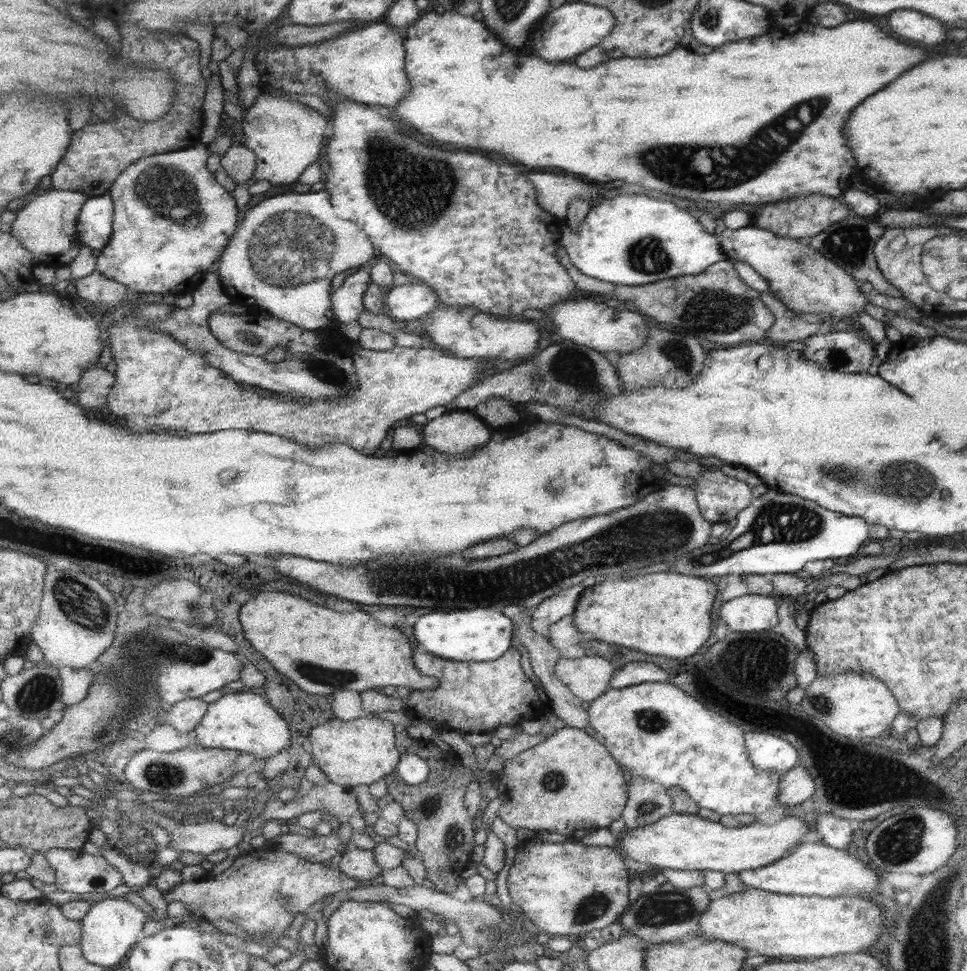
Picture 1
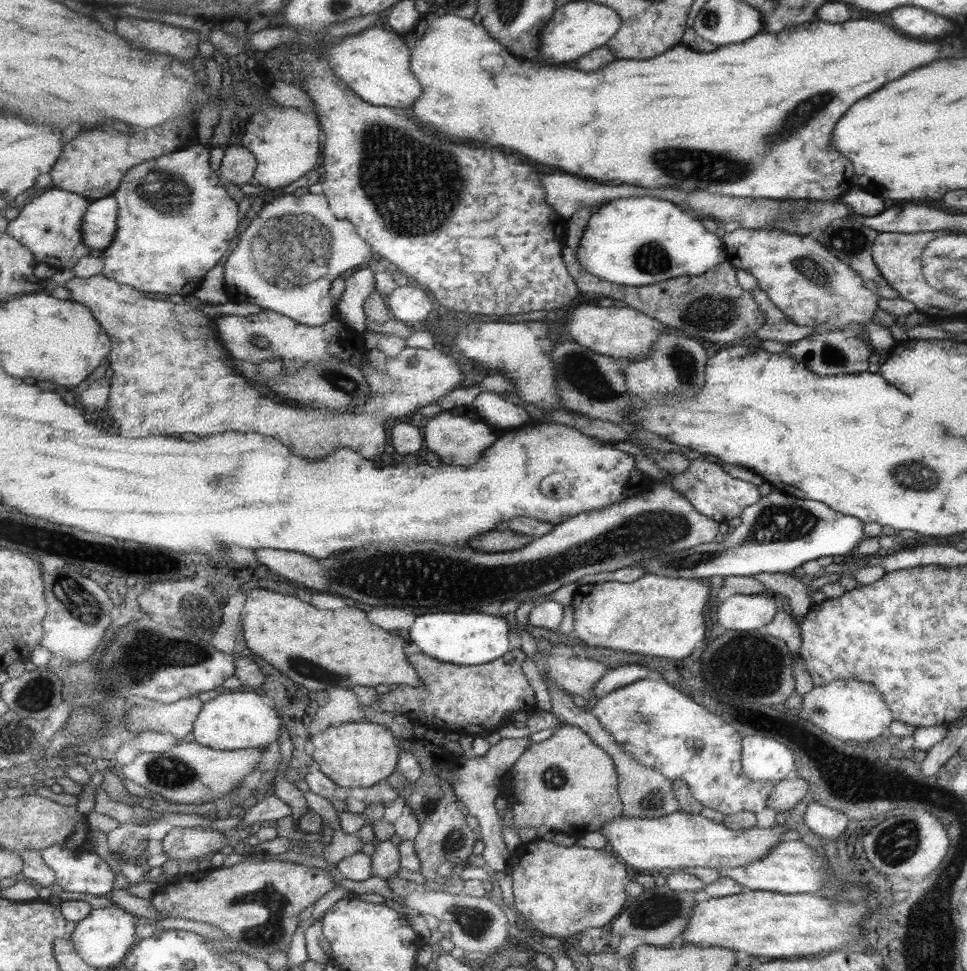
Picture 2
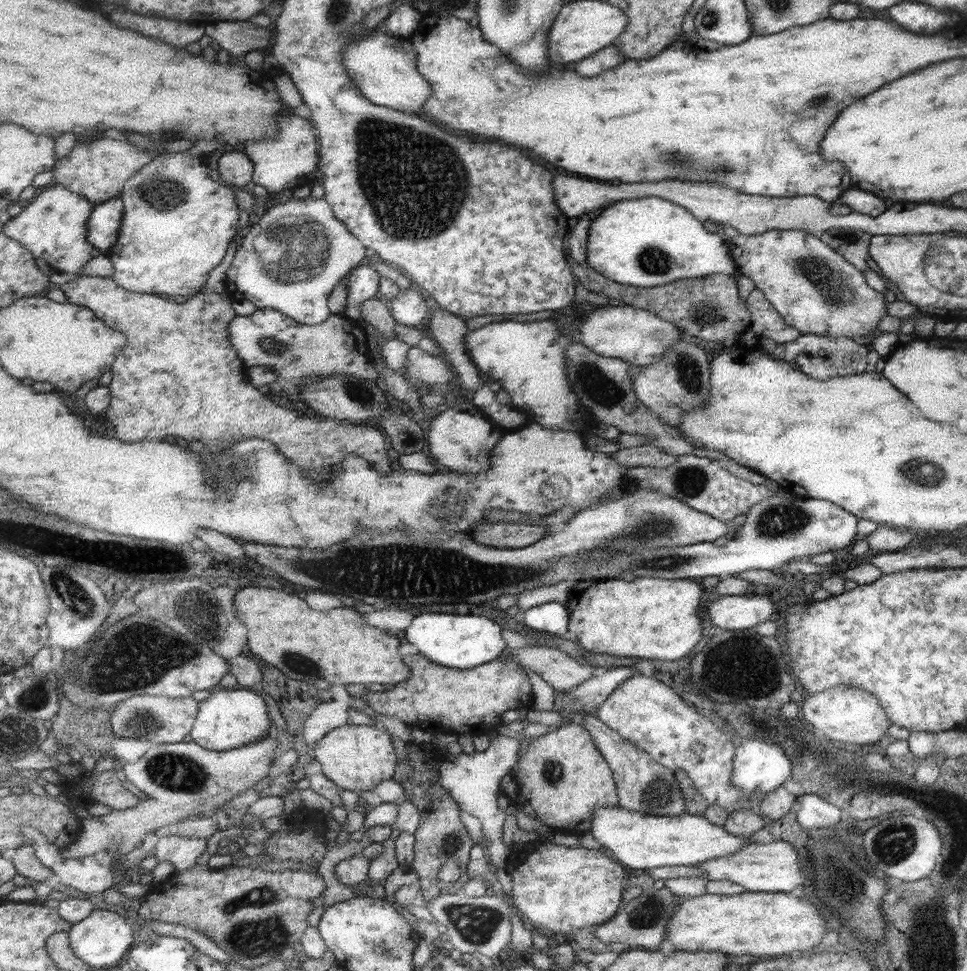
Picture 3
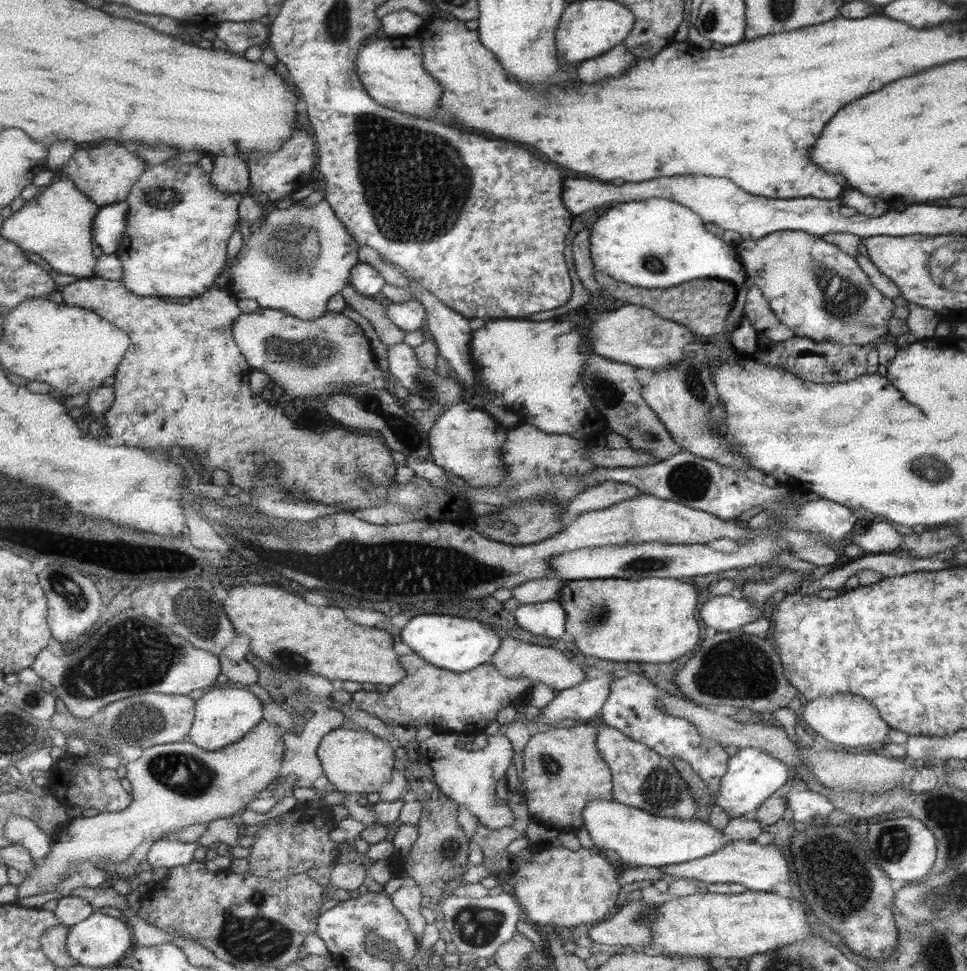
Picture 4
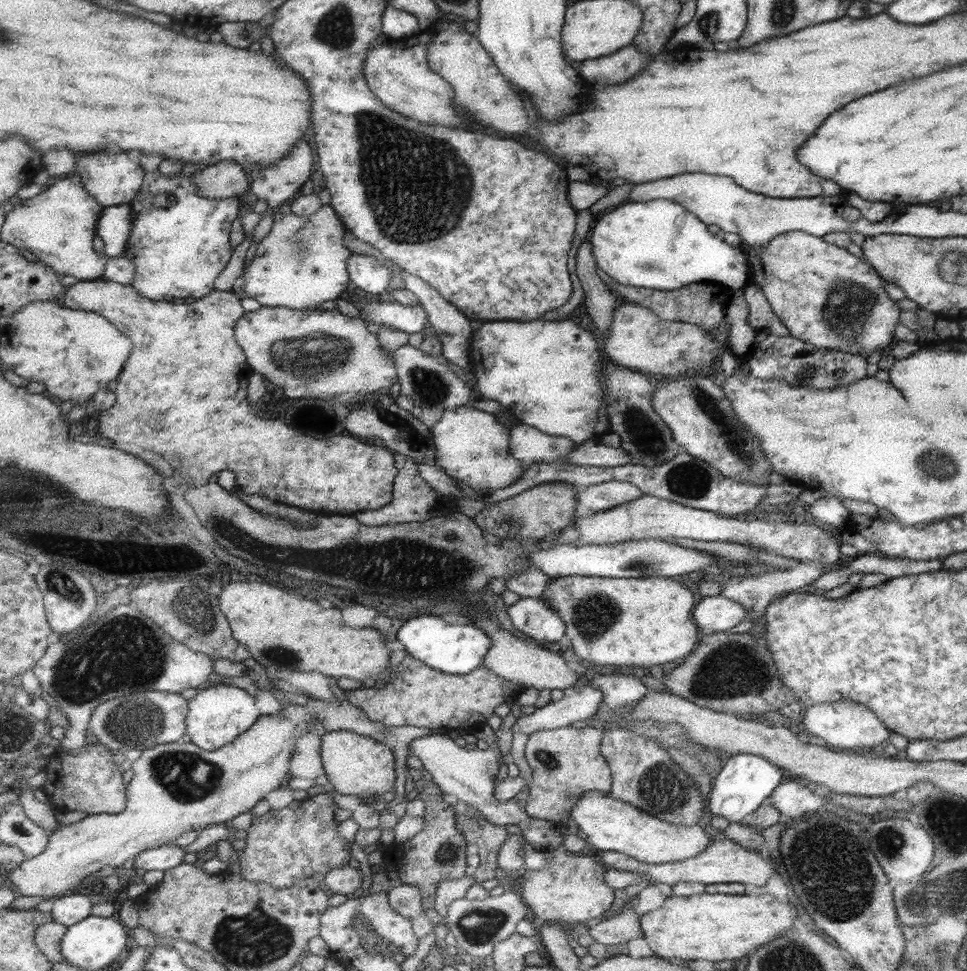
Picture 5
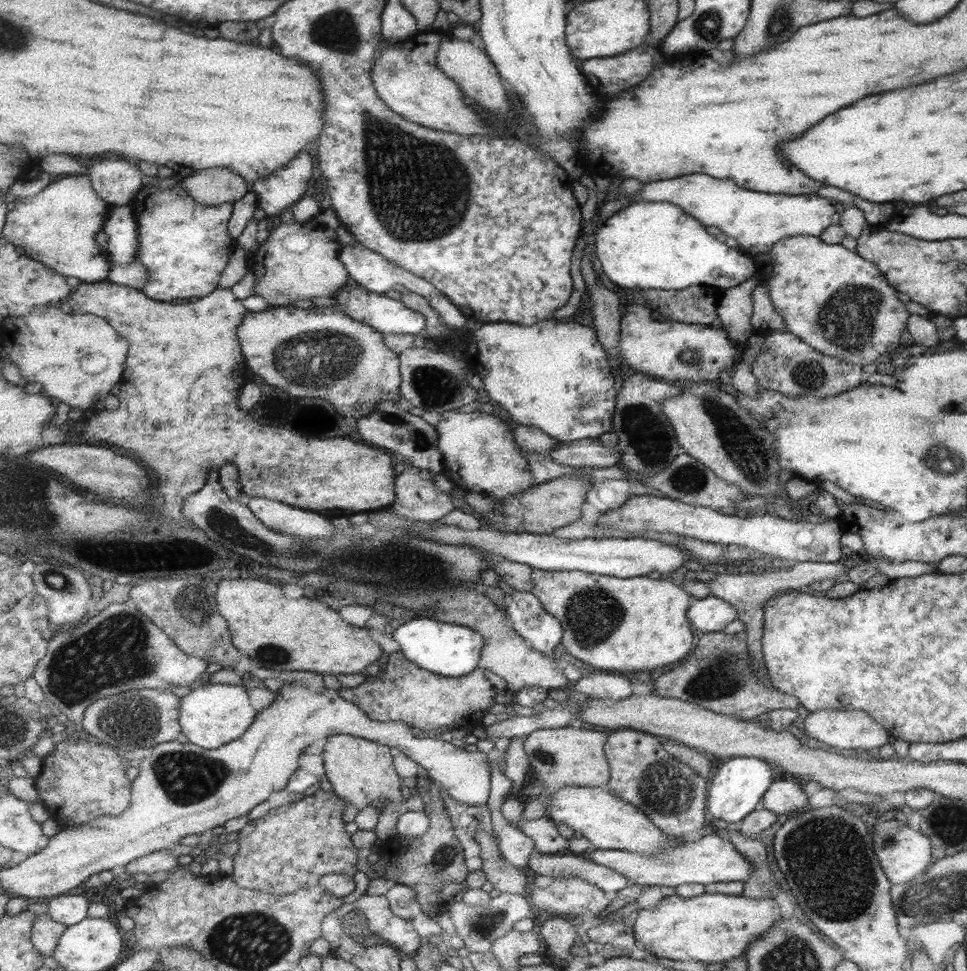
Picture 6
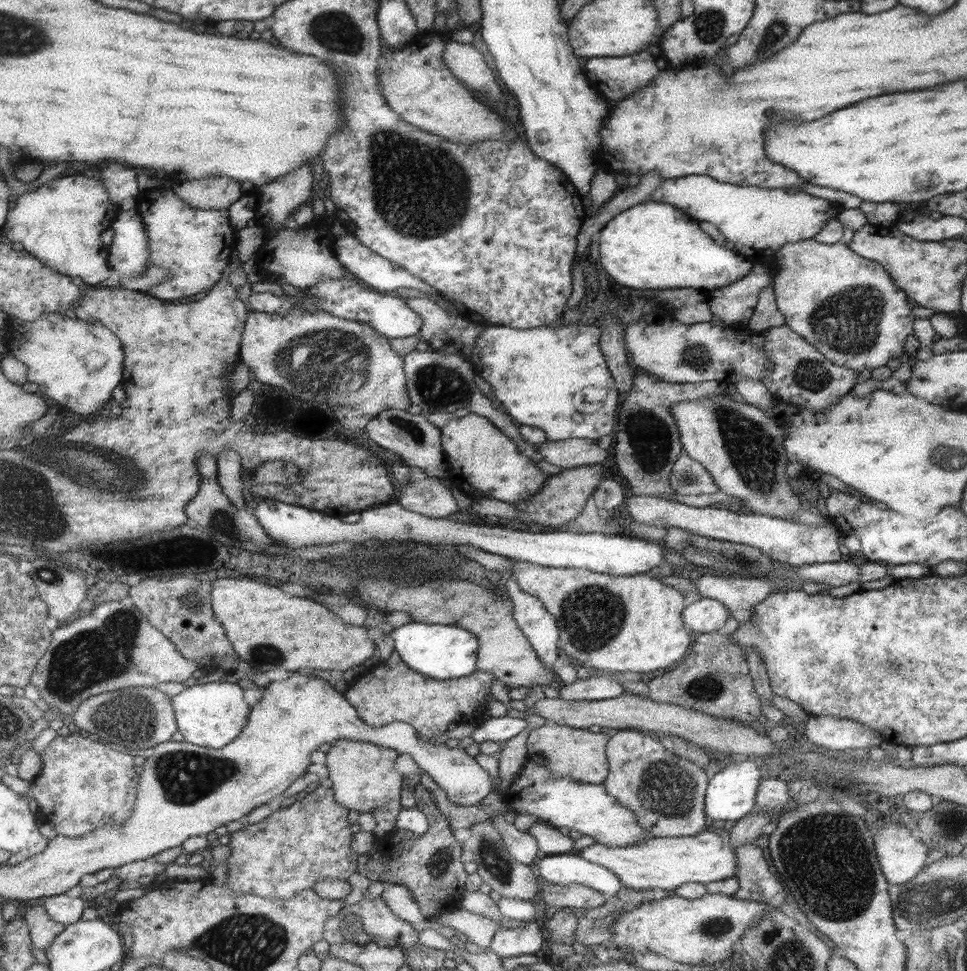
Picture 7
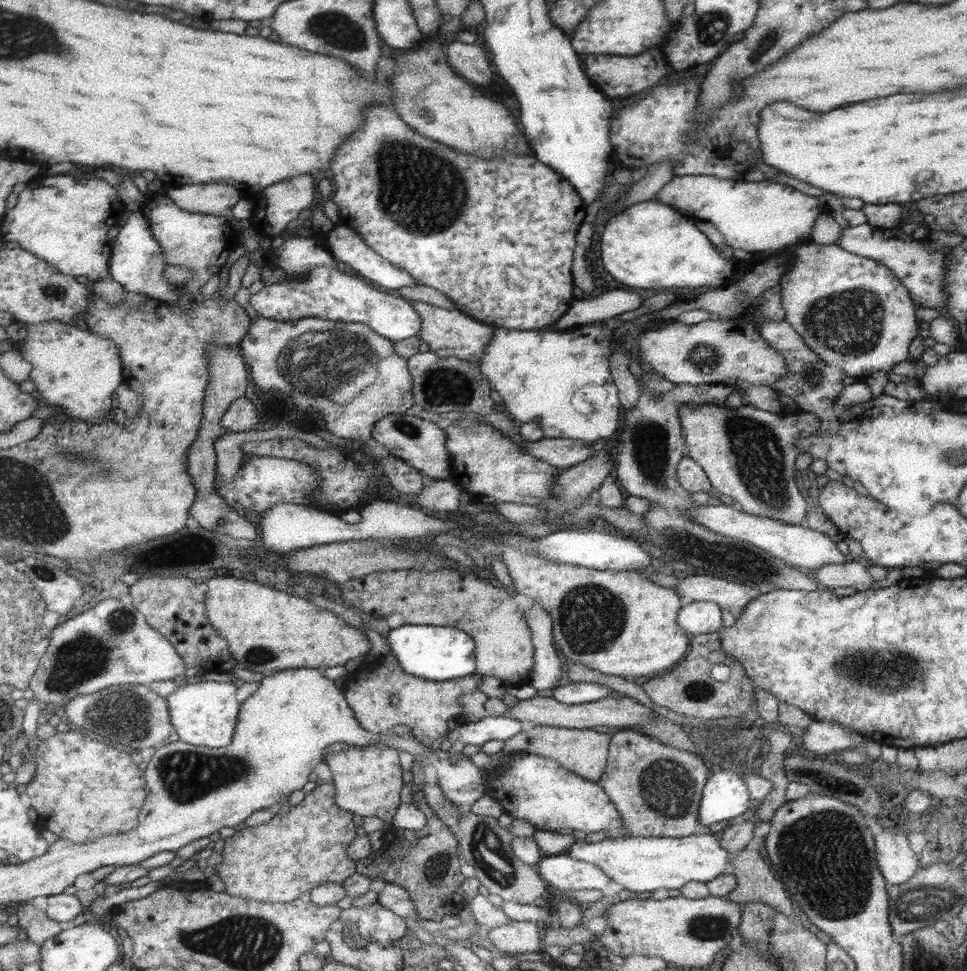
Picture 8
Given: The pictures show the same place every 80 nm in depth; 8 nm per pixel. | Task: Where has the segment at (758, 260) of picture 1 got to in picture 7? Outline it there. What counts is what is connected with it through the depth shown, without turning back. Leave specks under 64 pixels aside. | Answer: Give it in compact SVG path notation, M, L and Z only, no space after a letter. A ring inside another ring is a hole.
M809 238L784 244L773 253L775 268L771 288L776 307L784 316L784 324L805 342L815 347L835 366L843 366L859 373L885 366L891 358L899 358L906 338L912 335L911 308L905 300L905 292L897 287L889 274L877 261L857 256L848 246L840 243L821 244Z

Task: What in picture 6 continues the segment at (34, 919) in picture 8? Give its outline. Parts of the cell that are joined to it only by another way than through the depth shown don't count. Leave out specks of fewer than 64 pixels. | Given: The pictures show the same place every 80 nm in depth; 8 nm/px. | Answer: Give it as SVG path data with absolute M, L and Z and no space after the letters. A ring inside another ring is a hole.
M47 912L36 916L36 923L32 928L32 941L42 955L55 954L61 935L67 930L67 925L57 922Z

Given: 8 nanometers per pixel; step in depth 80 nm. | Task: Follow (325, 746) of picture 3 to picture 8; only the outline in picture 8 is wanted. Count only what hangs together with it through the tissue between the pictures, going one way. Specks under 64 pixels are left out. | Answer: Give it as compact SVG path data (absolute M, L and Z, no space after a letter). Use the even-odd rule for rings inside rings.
M357 747L329 754L325 761L333 771L337 789L337 804L347 812L364 816L376 816L393 825L393 818L402 805L404 789L400 751L395 747Z

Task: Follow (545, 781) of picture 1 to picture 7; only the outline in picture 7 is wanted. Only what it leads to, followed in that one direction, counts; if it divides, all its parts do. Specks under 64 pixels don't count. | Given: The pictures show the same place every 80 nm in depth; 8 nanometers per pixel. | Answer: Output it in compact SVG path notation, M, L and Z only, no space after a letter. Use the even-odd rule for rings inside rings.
M544 723L544 725L531 729L526 738L526 749L529 760L541 764L556 778L571 777L573 780L585 784L601 785L608 776L608 764L605 764L605 733L593 734L587 729L569 728L563 725Z

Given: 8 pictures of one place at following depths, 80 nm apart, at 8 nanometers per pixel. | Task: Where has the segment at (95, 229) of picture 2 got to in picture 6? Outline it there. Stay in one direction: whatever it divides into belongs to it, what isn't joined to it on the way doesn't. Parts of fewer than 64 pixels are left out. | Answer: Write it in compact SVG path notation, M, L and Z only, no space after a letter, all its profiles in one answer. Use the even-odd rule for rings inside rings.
M132 205L113 206L106 220L105 234L108 236L108 253L110 262L131 264L140 252L140 224Z

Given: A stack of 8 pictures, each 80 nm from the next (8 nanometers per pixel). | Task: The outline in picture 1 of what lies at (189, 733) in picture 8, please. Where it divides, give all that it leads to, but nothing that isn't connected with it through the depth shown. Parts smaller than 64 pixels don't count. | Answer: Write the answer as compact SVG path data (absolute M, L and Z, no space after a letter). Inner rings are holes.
M225 691L220 699L210 703L208 713L194 730L196 738L205 748L225 749L242 754L252 754L256 760L269 760L269 757L289 750L291 729L289 723L272 705L270 699L253 692Z

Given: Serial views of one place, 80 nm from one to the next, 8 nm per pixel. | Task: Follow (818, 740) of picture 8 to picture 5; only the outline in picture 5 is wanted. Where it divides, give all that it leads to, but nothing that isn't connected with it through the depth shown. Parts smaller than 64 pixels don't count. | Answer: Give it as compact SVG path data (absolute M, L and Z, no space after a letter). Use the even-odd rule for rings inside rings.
M837 702L837 704L816 704L815 706L806 707L803 714L803 726L815 734L817 738L825 740L829 746L835 748L871 748L887 740L889 732L888 727L884 725L873 713L865 708L863 704L855 702Z

